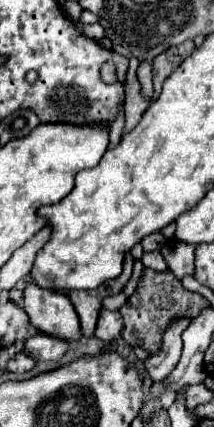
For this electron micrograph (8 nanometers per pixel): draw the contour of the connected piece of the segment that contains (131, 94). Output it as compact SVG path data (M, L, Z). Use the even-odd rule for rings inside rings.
M135 56L129 58L129 68L125 81L125 132L131 132L137 126L145 108L151 104L151 98L141 92L136 75L139 63L140 61Z

